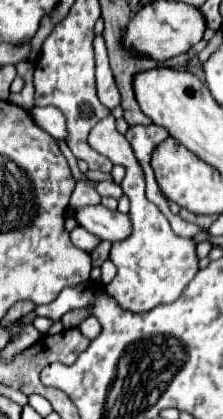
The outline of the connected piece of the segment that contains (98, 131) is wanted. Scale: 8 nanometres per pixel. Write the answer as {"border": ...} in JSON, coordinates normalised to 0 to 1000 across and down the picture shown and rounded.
{"border":[[[502,270],[466,279],[399,317],[399,346],[448,368],[475,372],[502,389],[556,394],[565,418],[543,437],[543,449],[583,477],[578,518],[592,530],[592,561],[556,575],[502,585],[493,618],[520,632],[520,661],[466,685],[511,718],[565,742],[637,747],[673,742],[700,728],[789,718],[816,704],[816,690],[870,666],[888,652],[888,609],[879,609],[879,575],[816,570],[771,547],[753,523],[682,489],[646,465],[646,413],[592,365],[583,341],[556,322],[520,313],[520,284]]]}

